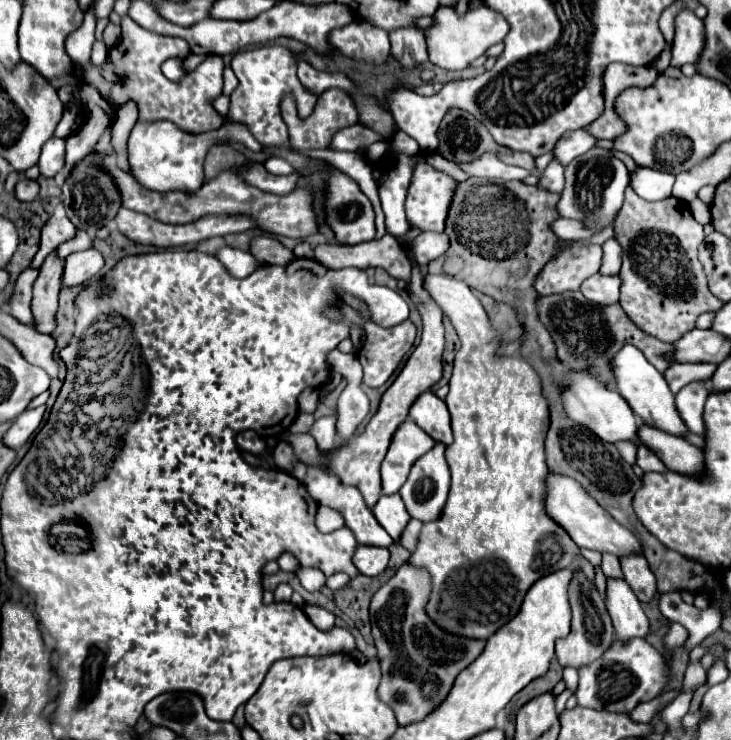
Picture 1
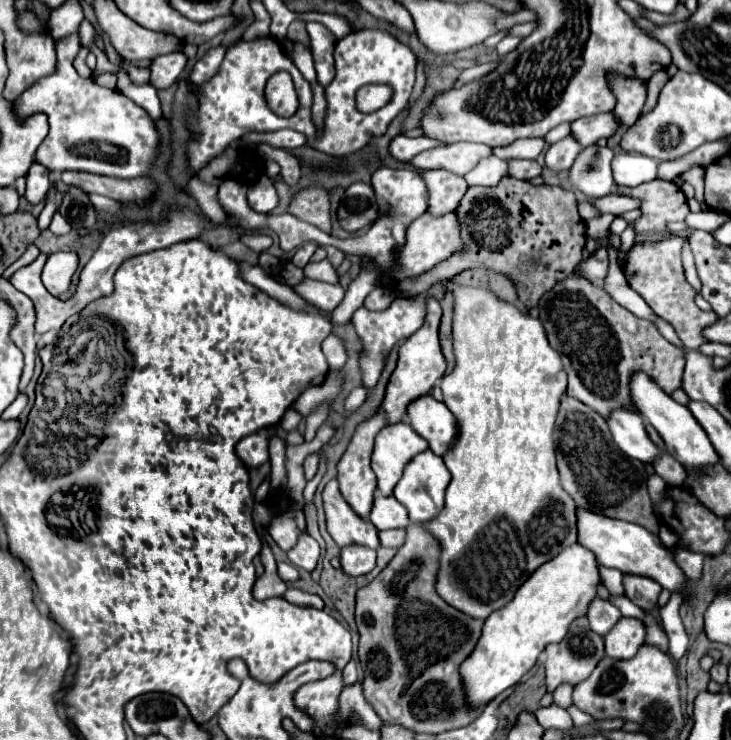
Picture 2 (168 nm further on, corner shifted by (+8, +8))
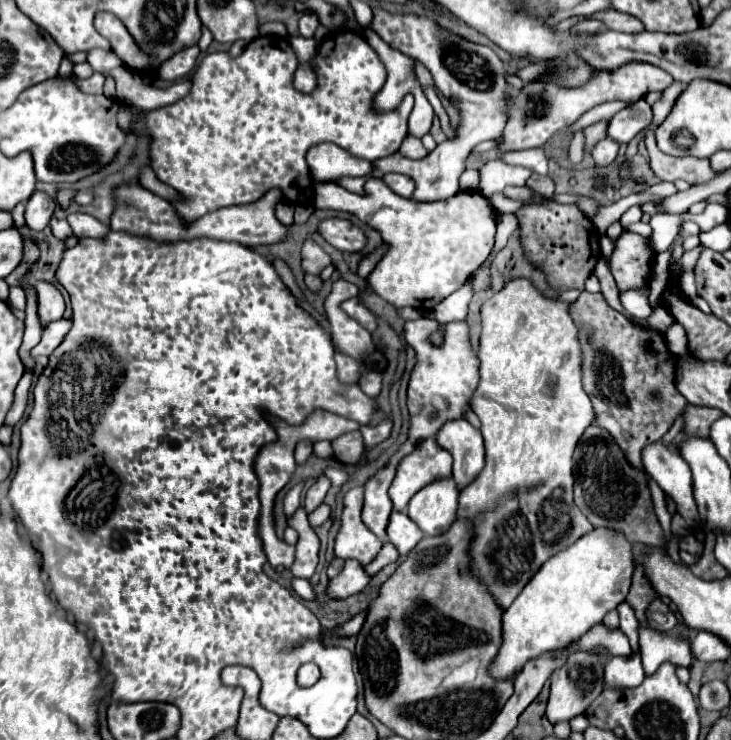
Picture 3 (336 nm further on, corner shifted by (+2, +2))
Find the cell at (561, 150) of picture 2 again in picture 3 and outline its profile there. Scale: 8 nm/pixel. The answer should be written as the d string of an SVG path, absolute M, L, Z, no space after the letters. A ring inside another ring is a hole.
M602 121L602 123L594 123L594 125L590 125L590 127L584 129L584 151L586 153L590 153L592 147L606 137L606 125L608 123Z

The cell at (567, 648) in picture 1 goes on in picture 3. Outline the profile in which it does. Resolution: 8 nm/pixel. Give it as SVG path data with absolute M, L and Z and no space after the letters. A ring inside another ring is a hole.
M576 651L572 653L566 663L556 669L552 673L552 685L550 685L550 699L548 699L548 707L546 707L546 717L550 719L550 723L556 721L570 721L574 715L584 713L586 707L600 695L600 691L604 689L604 681L602 681L602 661L598 653L590 653L590 651Z

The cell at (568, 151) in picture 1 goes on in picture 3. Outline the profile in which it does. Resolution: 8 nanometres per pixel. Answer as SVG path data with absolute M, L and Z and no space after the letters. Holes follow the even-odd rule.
M640 99L634 105L628 105L626 109L618 111L610 123L608 123L608 137L616 143L630 143L644 127L648 127L652 121L652 107Z

